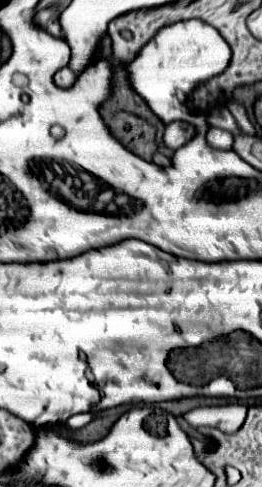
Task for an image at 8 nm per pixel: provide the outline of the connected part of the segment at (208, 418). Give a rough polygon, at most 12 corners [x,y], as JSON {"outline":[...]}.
{"outline":[[246,405],[198,407],[184,415],[192,427],[234,433],[246,419]]}

